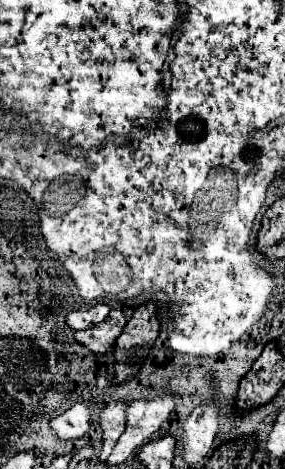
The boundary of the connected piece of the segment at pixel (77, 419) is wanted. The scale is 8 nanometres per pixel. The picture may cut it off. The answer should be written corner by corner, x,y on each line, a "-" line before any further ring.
83,402
73,404
67,412
55,416
51,420
51,428
55,430
59,440
75,440
81,438
91,428
91,414

